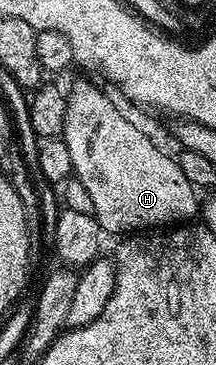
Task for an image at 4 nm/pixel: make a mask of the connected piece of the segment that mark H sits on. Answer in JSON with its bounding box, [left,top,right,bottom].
[63,84,198,234]

